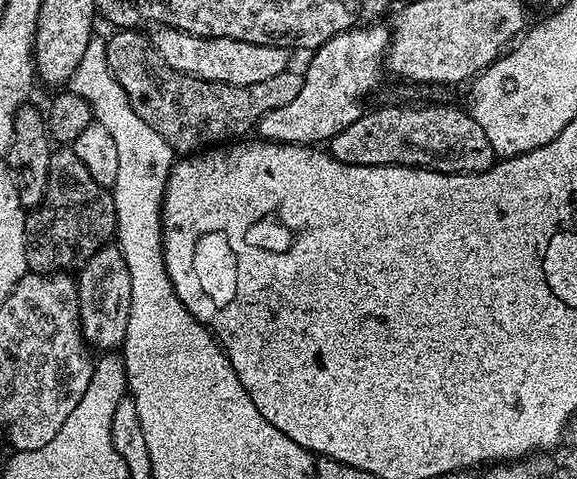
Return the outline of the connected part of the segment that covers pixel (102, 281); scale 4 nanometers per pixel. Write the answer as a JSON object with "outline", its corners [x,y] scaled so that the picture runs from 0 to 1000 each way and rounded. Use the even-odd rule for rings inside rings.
{"outline":[[[191,505],[173,518],[132,570],[137,614],[140,693],[149,720],[163,729],[203,731],[217,716],[220,664],[227,664],[227,564],[213,539],[210,520]]]}

